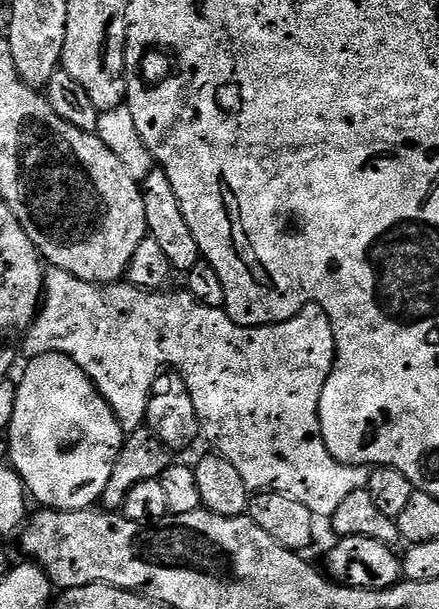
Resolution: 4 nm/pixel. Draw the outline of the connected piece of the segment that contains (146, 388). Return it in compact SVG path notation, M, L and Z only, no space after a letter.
M49 267L45 273L45 294L41 301L41 307L37 311L35 321L23 335L23 339L25 339L24 358L30 360L47 353L59 353L65 355L71 361L75 361L75 365L79 365L79 369L83 369L83 373L87 373L89 380L97 386L99 394L111 405L115 417L121 422L122 432L125 433L142 430L147 405L149 399L153 396L153 386L157 376L166 369L172 369L174 372L180 373L195 401L195 413L201 422L203 439L206 439L213 446L210 448L216 454L222 455L224 459L231 461L231 465L235 465L235 470L243 476L243 485L247 485L250 493L274 491L299 501L299 505L307 505L307 509L311 509L314 517L321 517L321 515L332 517L335 509L339 509L339 505L343 505L343 501L347 501L347 497L351 497L351 493L366 490L369 485L370 468L347 467L340 463L338 459L331 457L331 453L321 436L320 398L323 397L323 385L327 385L327 377L331 377L333 362L337 359L333 326L323 308L318 303L309 303L295 317L291 317L282 323L272 323L266 327L244 327L235 321L231 321L231 317L224 309L208 307L199 301L195 301L189 296L188 290L171 290L145 290L141 287L134 287L126 281L108 285L88 283L63 269Z

